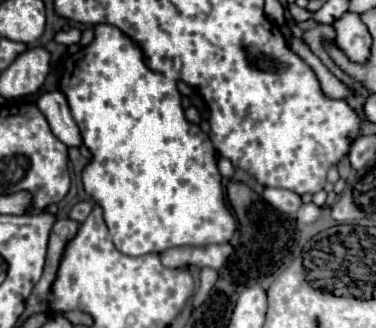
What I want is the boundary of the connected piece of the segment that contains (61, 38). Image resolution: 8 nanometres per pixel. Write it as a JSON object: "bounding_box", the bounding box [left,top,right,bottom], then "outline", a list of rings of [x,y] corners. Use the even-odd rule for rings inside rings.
{"bounding_box":[54,27,81,46],"outline":[[[71,27],[68,31],[60,31],[54,37],[54,40],[57,43],[66,46],[78,44],[80,39],[81,39],[81,31],[75,27]]]}

